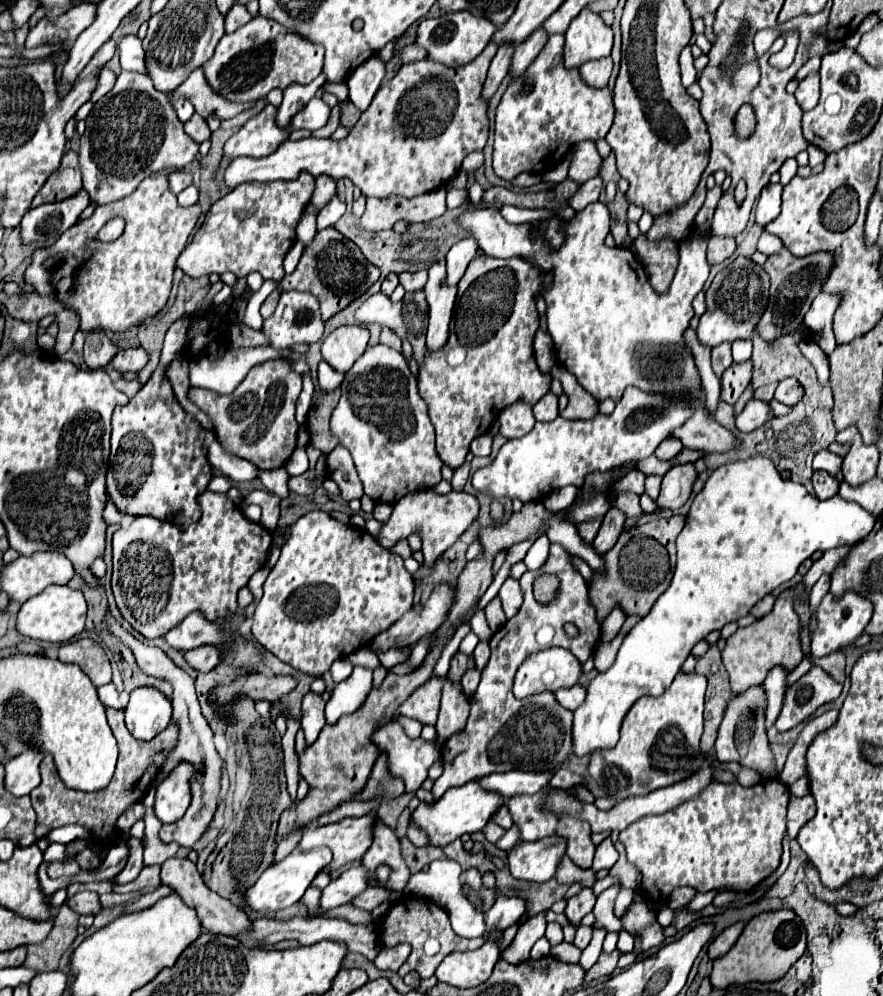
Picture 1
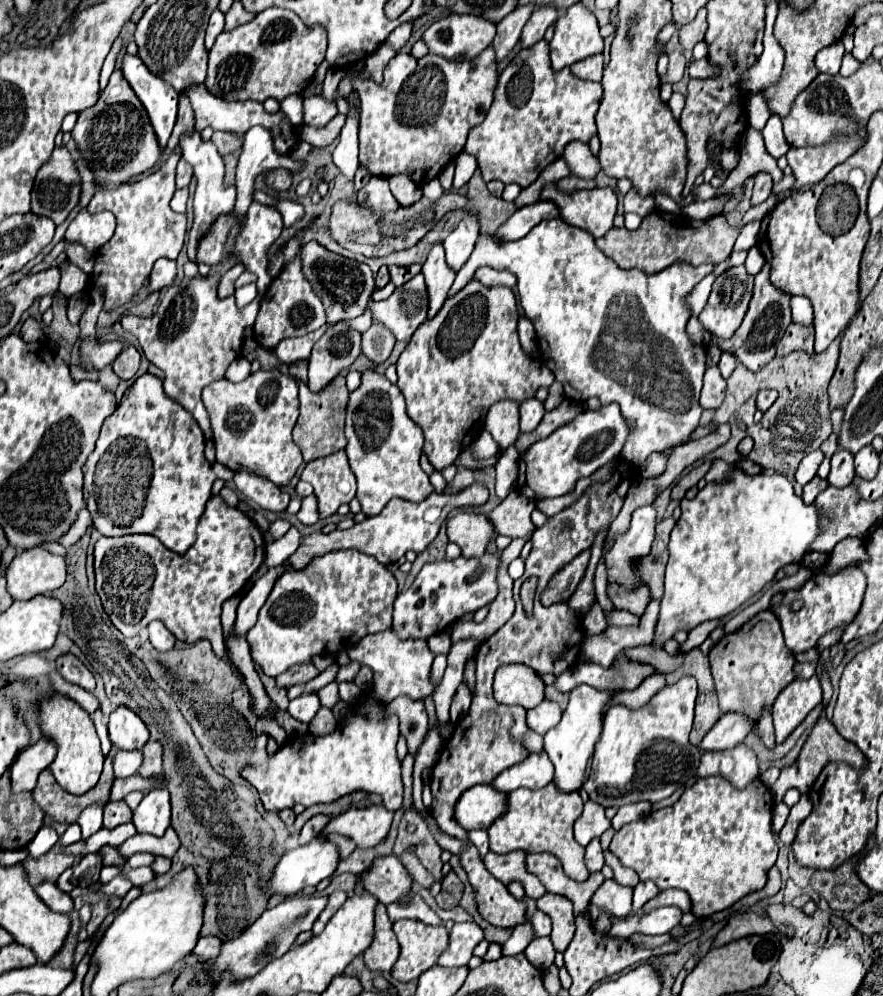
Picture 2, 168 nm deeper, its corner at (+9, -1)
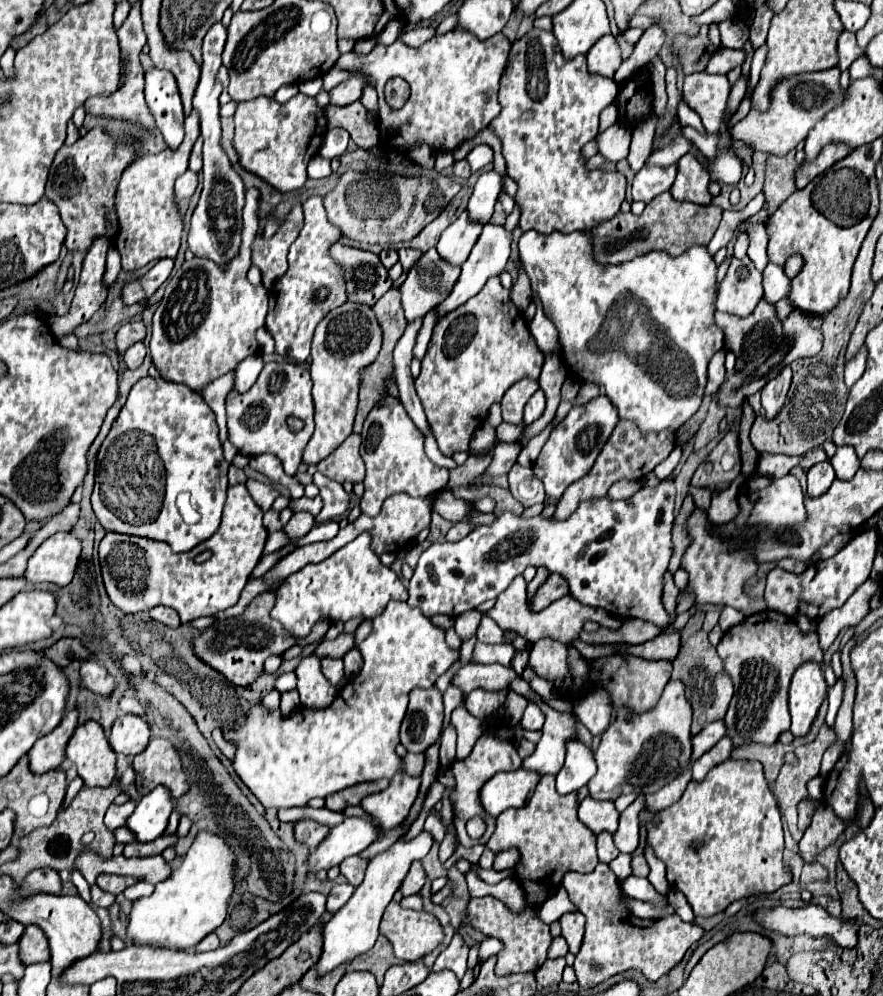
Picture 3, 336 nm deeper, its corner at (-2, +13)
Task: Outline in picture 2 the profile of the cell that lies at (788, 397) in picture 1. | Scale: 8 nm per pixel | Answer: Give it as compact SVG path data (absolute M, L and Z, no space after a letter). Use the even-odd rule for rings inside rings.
M761 390L759 396L757 396L757 408L765 412L775 402L775 398L777 398L775 390Z

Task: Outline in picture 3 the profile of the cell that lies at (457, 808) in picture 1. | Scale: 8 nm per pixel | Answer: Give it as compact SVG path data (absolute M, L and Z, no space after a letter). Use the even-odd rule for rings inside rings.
M526 768L496 774L482 788L484 810L492 816L498 816L508 808L520 808L528 802L540 778L542 776L538 772L530 772Z

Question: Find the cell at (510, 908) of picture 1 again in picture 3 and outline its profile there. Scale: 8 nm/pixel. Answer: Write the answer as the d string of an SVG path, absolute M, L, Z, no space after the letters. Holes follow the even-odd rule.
M454 936L450 946L436 958L432 972L440 970L452 970L458 980L462 980L466 972L466 958L468 958L468 948L464 946L464 940L460 936Z

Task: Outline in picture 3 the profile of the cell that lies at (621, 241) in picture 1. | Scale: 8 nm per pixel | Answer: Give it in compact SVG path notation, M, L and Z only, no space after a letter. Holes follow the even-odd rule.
M532 28L510 48L506 70L500 78L498 100L502 112L490 122L498 138L502 140L502 154L506 160L506 176L518 184L514 196L520 208L518 226L526 230L536 230L540 234L562 232L570 234L576 230L590 230L598 222L606 222L618 214L620 204L626 194L626 178L618 171L590 170L580 150L586 142L598 134L600 112L614 102L618 96L616 82L612 78L594 76L586 68L586 56L576 56L566 60L558 48L552 32Z

